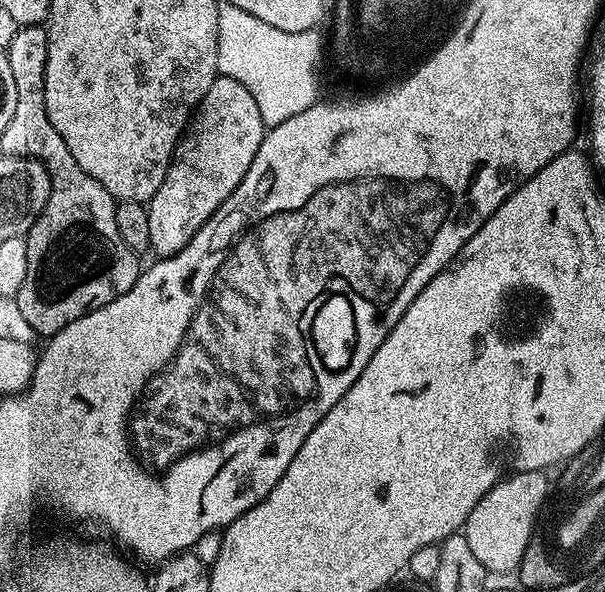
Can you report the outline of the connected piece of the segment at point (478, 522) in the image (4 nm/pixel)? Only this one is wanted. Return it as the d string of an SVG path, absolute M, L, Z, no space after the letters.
M539 470L514 472L496 482L483 500L471 508L471 516L467 516L463 533L467 544L471 544L471 552L475 552L479 564L483 564L486 571L511 573L523 560L523 552L535 536L533 525L537 522L537 513L551 494L545 477Z

